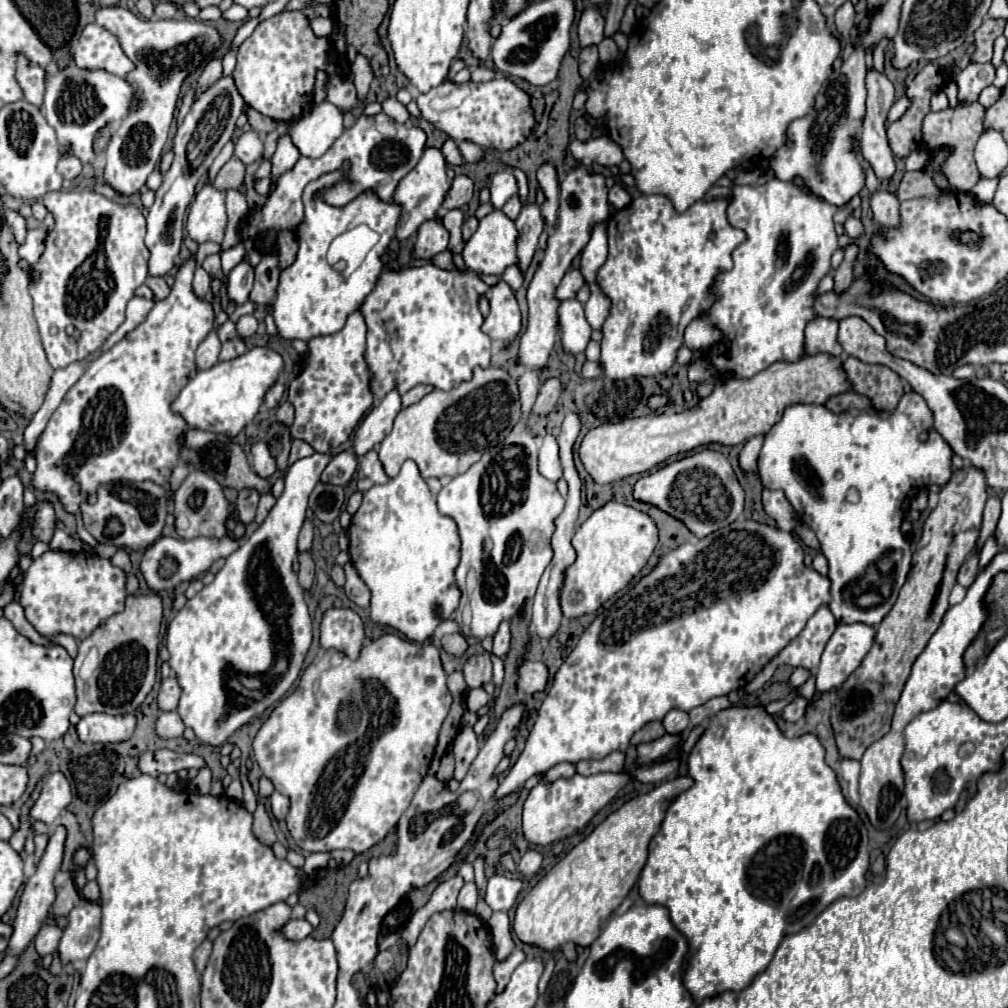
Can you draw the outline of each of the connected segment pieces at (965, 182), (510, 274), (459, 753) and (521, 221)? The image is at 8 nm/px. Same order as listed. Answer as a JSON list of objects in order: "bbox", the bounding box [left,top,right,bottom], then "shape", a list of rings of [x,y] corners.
[{"bbox":[922,103,984,193],"shape":[[[972,103],[972,105],[966,105],[966,107],[956,107],[956,109],[944,109],[944,111],[938,111],[938,113],[928,113],[922,121],[922,139],[924,139],[924,145],[932,151],[932,153],[938,153],[938,151],[944,151],[944,149],[950,149],[946,161],[942,163],[942,173],[946,173],[946,179],[950,181],[950,191],[956,191],[956,193],[966,193],[970,191],[978,179],[980,179],[980,173],[976,169],[976,163],[974,163],[974,145],[978,141],[978,137],[982,135],[984,127],[984,107],[980,103]]]},{"bbox":[501,265,523,289],"shape":[[[512,265],[504,271],[501,278],[513,289],[519,289],[523,284],[523,275],[516,265]]]},{"bbox":[454,727,478,781],"shape":[[[464,727],[462,733],[454,741],[454,757],[456,757],[456,769],[454,769],[454,779],[462,781],[468,773],[470,763],[478,755],[478,737],[472,727]]]},{"bbox":[516,203,544,271],"shape":[[[526,203],[516,219],[516,227],[520,231],[518,239],[518,265],[522,271],[528,269],[532,255],[538,245],[538,237],[544,231],[544,221],[540,215],[540,207],[536,203]]]}]

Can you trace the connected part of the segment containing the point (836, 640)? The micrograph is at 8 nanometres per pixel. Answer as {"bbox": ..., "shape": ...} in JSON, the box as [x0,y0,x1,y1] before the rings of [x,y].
{"bbox":[816,623,874,691],"shape":[[[838,623],[816,671],[816,691],[838,689],[862,663],[874,643],[874,629],[864,623]]]}

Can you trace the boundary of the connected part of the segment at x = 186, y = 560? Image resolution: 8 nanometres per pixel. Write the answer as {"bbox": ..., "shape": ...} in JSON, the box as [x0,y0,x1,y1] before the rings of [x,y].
{"bbox":[140,537,240,591],"shape":[[[160,537],[154,545],[150,545],[146,549],[144,559],[140,563],[140,569],[142,569],[142,575],[144,575],[150,589],[164,591],[164,589],[176,587],[178,583],[186,583],[198,575],[204,575],[214,561],[228,557],[238,547],[240,547],[240,543],[236,539],[230,539],[230,537],[224,537],[224,539],[198,537],[198,539],[190,539],[190,541],[174,539],[174,537]]]}

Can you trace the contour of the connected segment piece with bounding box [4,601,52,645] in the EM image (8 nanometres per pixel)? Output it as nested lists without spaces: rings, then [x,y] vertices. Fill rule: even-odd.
[[[12,601],[10,605],[6,605],[4,607],[4,617],[26,637],[26,639],[30,639],[34,645],[52,645],[52,641],[50,639],[46,639],[46,637],[42,637],[42,635],[38,635],[36,633],[36,629],[26,621],[26,617],[24,617],[24,609],[16,603],[16,601]]]

